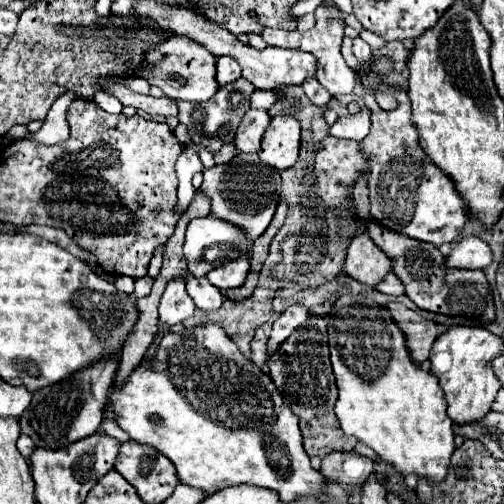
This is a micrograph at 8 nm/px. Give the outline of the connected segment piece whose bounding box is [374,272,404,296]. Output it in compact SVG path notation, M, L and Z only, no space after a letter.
M388 272L388 278L384 278L384 282L378 282L374 288L380 292L386 292L386 294L394 294L394 296L404 294L404 286L394 272Z

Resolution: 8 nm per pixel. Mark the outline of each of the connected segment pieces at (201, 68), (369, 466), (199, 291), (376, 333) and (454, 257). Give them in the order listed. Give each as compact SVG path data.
M172 32L162 34L158 44L144 52L140 66L136 68L136 76L146 78L150 84L158 86L168 98L188 100L188 102L204 102L212 98L218 90L216 84L216 58L204 50L198 42L188 36L178 36Z
M332 452L322 460L320 472L336 484L358 486L364 484L374 472L374 464L370 458L358 456L354 452Z
M188 276L186 278L186 290L188 290L192 302L196 304L196 308L202 312L216 312L216 310L220 310L222 302L224 302L222 292L216 290L216 286L212 286L208 282L208 278Z
M342 296L330 310L328 338L340 394L334 410L342 430L370 446L398 474L416 474L430 484L444 482L454 452L446 400L442 398L438 378L412 362L404 334L390 312L370 298Z
M466 236L456 244L456 248L448 254L446 264L452 268L468 268L468 270L484 270L492 264L494 254L492 248L478 236Z

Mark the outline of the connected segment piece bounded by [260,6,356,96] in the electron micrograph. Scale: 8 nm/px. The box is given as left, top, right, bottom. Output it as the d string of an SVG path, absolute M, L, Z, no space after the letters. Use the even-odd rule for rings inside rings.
M324 6L316 8L316 26L312 30L308 30L306 34L300 34L298 30L294 32L284 32L284 30L268 30L264 28L262 34L266 44L272 46L282 46L282 48L298 48L304 52L312 52L318 58L318 72L316 72L316 80L332 94L332 96L340 96L340 94L350 94L354 90L356 84L356 74L348 68L348 64L344 62L342 54L340 54L340 44L344 38L344 30L342 30L342 18L334 12L328 10Z

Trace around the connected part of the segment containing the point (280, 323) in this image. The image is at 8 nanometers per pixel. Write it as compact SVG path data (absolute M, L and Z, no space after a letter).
M296 304L296 306L288 306L280 318L274 322L272 326L272 332L268 336L268 354L276 352L276 348L296 330L300 328L304 322L308 322L310 314L308 314L308 308L302 306L302 304Z

